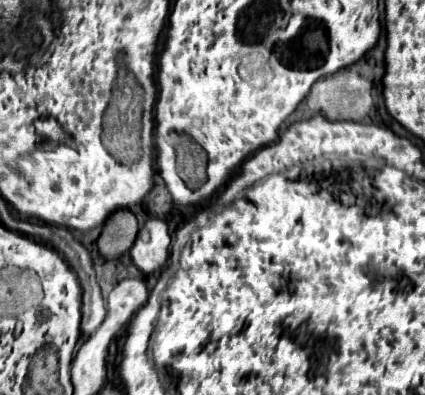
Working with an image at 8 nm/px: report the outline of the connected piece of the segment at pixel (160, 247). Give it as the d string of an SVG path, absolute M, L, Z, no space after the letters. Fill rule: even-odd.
M148 218L146 224L140 228L138 238L130 250L134 264L146 272L152 274L160 270L168 260L168 246L170 246L170 234L168 224L162 218Z

